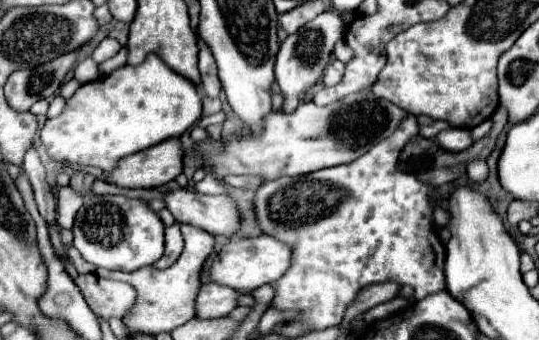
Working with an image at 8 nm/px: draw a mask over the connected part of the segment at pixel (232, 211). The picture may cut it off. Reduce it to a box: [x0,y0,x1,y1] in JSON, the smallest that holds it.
[164,188,240,238]

